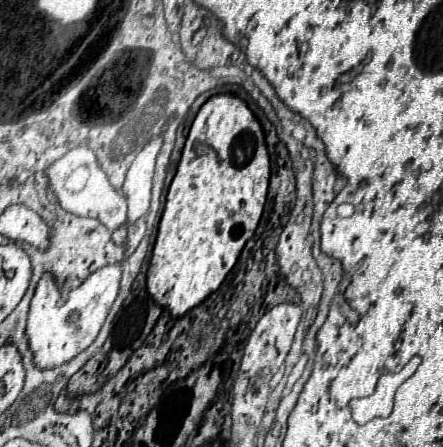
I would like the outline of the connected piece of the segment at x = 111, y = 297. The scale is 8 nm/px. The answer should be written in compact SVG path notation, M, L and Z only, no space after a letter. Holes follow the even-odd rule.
M119 262L119 264L113 264L113 266L105 266L105 268L101 268L101 270L97 270L97 272L93 272L79 288L75 288L75 290L71 290L67 296L65 294L61 294L59 292L59 288L57 288L57 284L55 284L55 280L53 280L53 276L49 276L49 274L43 274L43 278L39 280L39 284L37 284L37 290L35 290L35 296L33 296L33 300L31 300L31 308L29 308L29 318L27 318L27 328L25 328L25 338L27 338L27 344L29 344L29 350L33 352L33 364L39 368L39 370L51 370L51 368L57 368L57 366L63 366L65 362L69 362L69 360L73 360L77 354L81 354L83 350L87 350L93 342L95 342L95 338L97 338L97 334L99 334L99 330L101 330L101 326L103 326L103 322L105 322L105 318L107 318L107 314L109 314L109 310L111 310L111 306L113 306L113 302L115 302L115 298L117 298L117 292L119 292L119 280L121 280L121 268L123 268L123 262ZM69 296L77 296L74 298L74 302L61 302L63 299L69 298Z

